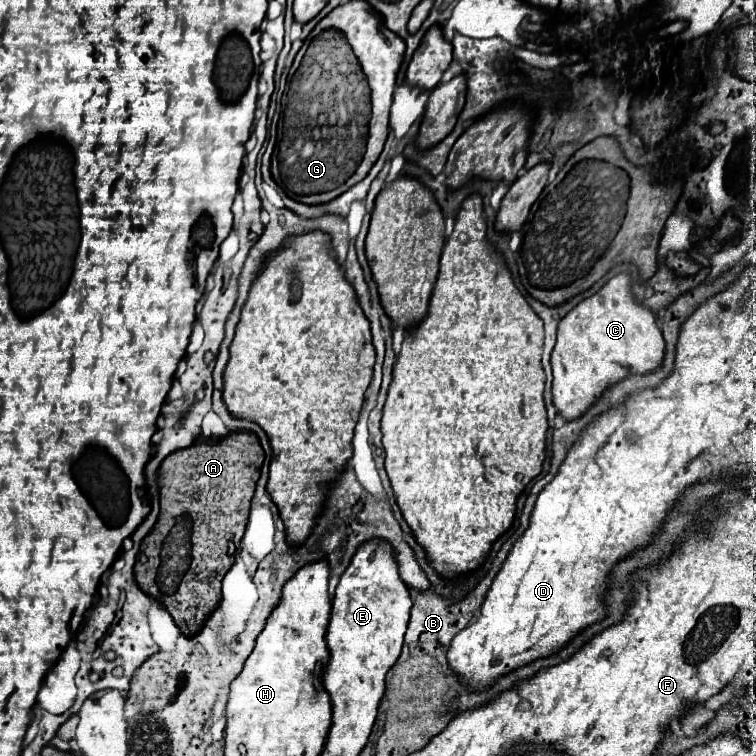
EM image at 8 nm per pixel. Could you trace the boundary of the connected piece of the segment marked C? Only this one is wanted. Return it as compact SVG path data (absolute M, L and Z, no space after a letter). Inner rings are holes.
M618 274L614 276L596 296L580 302L570 314L566 314L560 320L558 326L558 340L552 352L552 372L554 372L554 382L552 382L552 402L558 410L558 414L564 420L576 420L582 416L590 406L594 406L602 394L612 386L618 384L620 380L632 376L632 374L650 374L662 366L664 360L664 338L660 328L656 326L656 316L644 308L640 302L634 300L630 292L630 278L628 274ZM618 368L624 368L624 376L616 376Z

